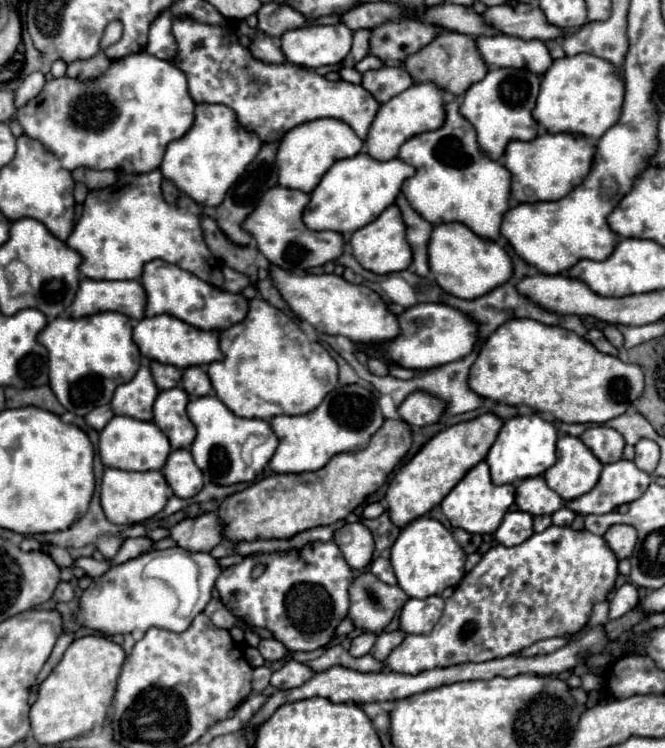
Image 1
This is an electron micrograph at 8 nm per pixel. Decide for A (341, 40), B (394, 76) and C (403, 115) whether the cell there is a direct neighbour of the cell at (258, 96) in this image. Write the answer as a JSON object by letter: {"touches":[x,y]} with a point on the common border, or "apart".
{"A":{"touches":[299,65]},"B":{"touches":[370,93]},"C":{"touches":[371,122]}}

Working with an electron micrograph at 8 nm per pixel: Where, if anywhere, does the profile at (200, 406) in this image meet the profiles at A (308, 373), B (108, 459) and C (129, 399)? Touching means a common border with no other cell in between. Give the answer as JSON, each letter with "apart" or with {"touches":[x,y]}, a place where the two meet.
{"A":{"touches":[234,412]},"B":"apart","C":"apart"}

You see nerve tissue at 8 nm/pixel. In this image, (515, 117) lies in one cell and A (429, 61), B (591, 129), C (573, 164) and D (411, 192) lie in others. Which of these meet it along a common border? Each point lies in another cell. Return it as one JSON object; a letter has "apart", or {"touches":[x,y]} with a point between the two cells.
{"A":{"touches":[476,82]},"B":{"touches":[535,105]},"C":{"touches":[518,140]},"D":{"touches":[476,136]}}

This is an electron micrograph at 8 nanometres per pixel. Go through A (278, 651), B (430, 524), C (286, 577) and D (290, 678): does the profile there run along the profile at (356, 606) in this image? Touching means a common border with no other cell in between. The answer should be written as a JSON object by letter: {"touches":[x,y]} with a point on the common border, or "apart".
{"A":"apart","B":{"touches":[403,590]},"C":{"touches":[348,595]},"D":"apart"}

